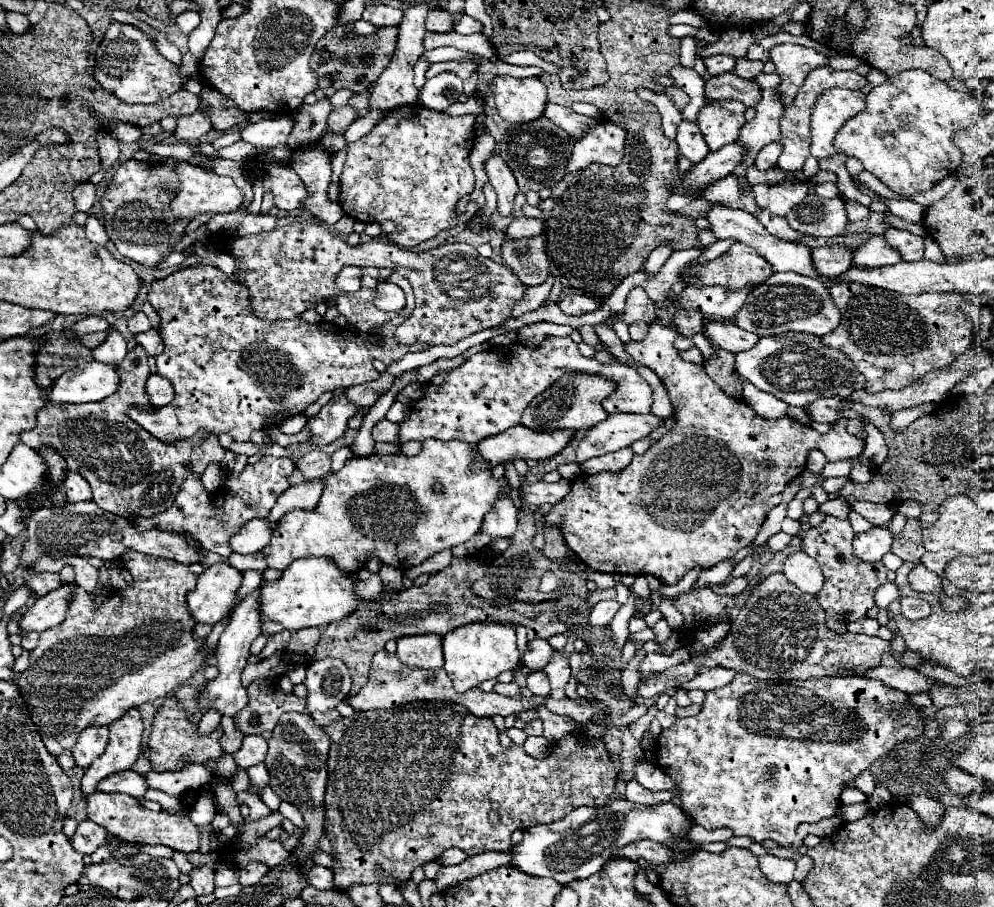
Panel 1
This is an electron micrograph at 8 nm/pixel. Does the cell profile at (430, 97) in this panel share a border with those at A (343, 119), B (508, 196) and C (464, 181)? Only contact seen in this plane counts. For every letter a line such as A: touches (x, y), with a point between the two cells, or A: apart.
A: apart
B: apart
C: touches (432, 109)

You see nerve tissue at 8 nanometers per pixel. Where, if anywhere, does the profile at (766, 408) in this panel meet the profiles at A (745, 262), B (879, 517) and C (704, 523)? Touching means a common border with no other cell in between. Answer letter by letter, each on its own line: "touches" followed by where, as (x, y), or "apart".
A: apart
B: apart
C: touches (758, 414)

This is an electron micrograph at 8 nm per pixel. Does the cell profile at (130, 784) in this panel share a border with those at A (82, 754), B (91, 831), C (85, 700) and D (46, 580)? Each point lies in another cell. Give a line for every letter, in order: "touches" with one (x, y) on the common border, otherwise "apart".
A: apart
B: apart
C: apart
D: apart

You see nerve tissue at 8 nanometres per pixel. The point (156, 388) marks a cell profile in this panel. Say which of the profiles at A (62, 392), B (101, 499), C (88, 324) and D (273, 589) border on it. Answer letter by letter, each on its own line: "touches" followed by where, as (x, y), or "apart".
A: apart
B: touches (146, 392)
C: apart
D: apart

